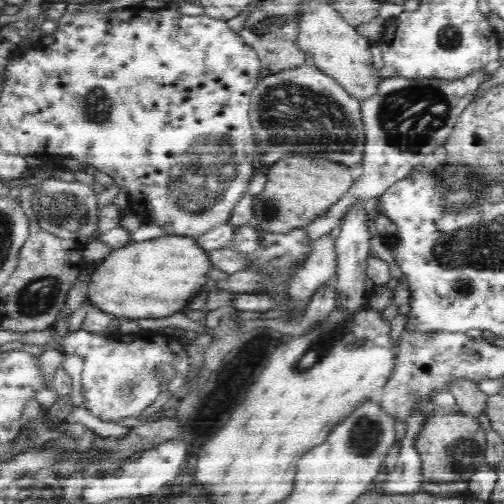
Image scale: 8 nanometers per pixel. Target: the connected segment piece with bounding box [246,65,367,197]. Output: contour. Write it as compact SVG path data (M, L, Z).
M314 65L298 66L296 69L282 70L280 73L268 74L260 78L251 96L250 120L252 120L252 128L258 130L258 143L265 152L266 170L254 174L248 184L247 195L255 197L263 192L267 182L267 170L270 170L270 167L280 158L286 160L287 156L306 155L310 158L324 158L330 162L352 167L354 172L359 170L359 166L365 159L367 140L361 114L361 100L354 98L332 77L324 74Z

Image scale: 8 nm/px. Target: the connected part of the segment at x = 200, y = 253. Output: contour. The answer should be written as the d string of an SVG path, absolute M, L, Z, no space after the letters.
M166 235L144 242L129 243L122 248L114 249L95 268L87 287L87 303L121 319L172 316L202 292L202 286L210 279L208 272L212 268L214 266L208 259L208 252L196 243L195 237Z

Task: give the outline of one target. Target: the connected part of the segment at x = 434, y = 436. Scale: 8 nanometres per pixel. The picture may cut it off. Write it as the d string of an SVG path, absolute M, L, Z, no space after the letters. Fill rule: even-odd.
M440 412L430 416L416 436L416 449L421 458L421 474L426 481L467 481L484 462L487 438L484 427L475 416L461 412Z

